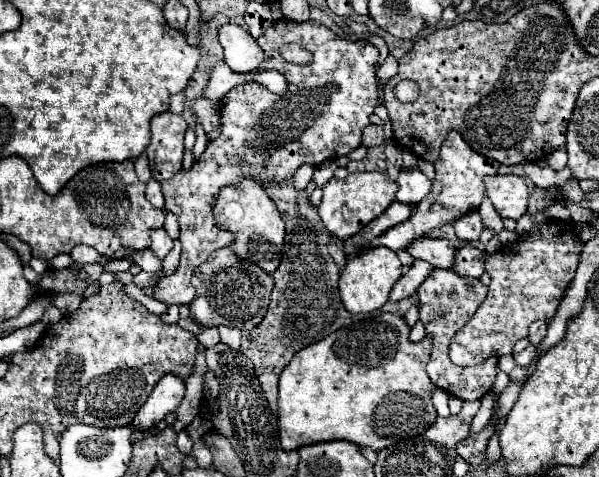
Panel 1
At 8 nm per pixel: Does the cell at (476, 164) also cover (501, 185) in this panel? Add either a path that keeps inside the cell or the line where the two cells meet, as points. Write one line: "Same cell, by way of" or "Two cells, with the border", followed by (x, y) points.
Two cells, with the border (486, 197), (486, 186), (484, 183), (484, 179), (488, 175), (494, 176), (498, 174)

